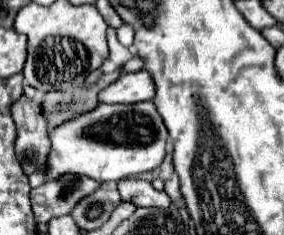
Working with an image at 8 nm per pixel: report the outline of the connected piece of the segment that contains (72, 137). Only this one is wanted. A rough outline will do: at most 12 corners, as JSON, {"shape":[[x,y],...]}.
{"shape":[[99,104],[49,130],[31,188],[69,172],[117,182],[155,170],[155,104]]}

